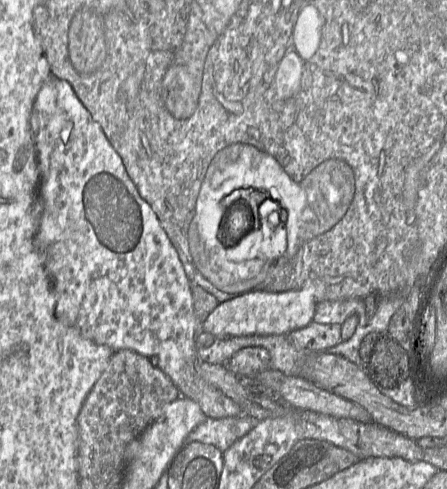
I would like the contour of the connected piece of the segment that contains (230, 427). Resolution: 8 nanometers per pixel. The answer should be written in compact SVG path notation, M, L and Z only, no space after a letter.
M251 416L207 418L187 436L186 443L210 444L225 452L237 440L249 433L260 421Z

